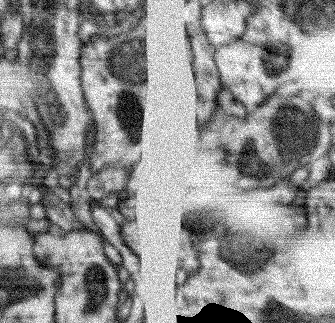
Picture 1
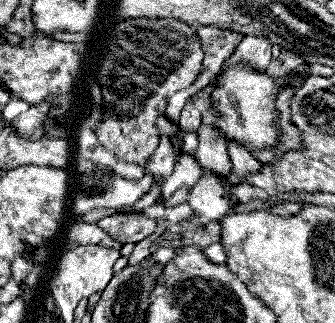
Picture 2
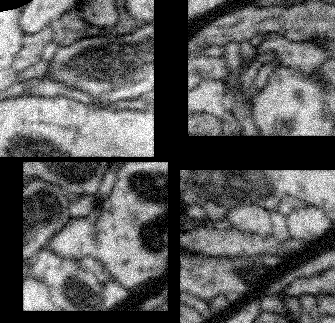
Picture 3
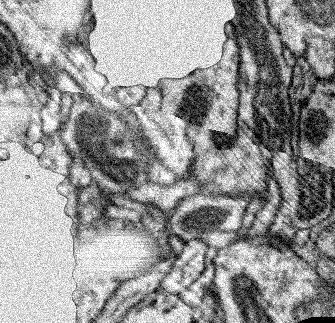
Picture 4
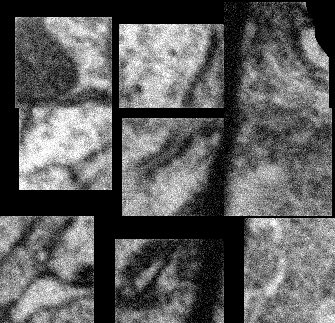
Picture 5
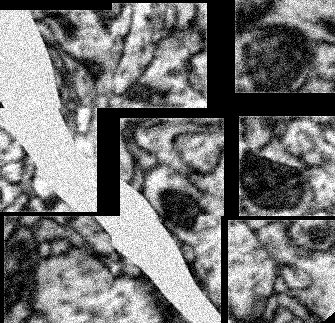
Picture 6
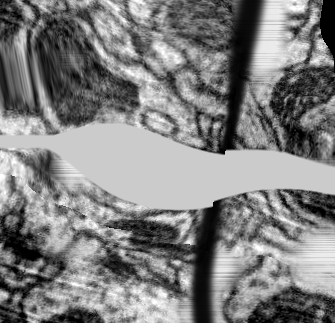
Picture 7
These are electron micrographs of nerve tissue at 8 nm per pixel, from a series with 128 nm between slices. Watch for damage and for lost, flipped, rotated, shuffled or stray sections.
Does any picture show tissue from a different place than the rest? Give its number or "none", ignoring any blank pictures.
5

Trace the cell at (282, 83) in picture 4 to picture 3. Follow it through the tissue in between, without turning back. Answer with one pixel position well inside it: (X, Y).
(109, 68)

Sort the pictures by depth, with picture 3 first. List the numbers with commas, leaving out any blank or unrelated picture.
3, 4, 1, 7, 6, 2

